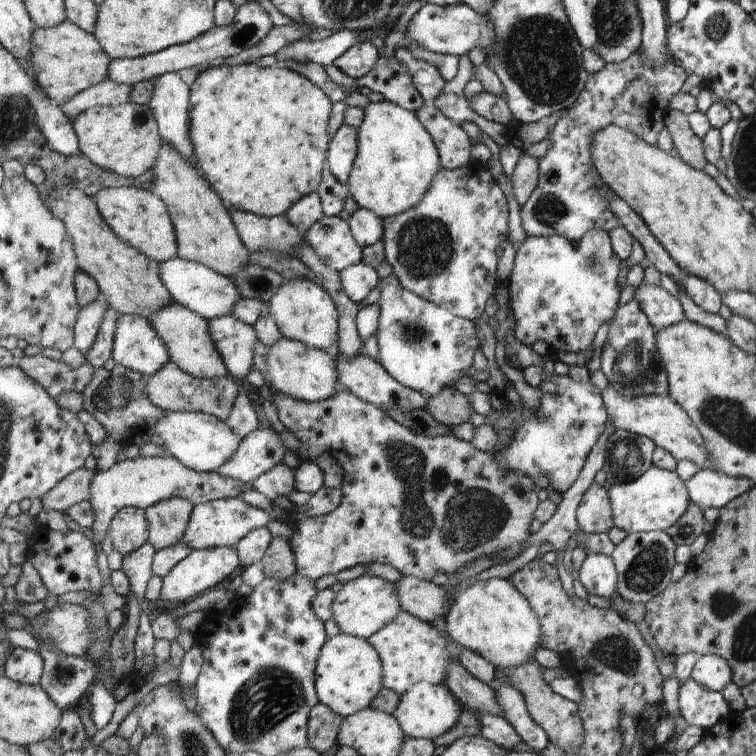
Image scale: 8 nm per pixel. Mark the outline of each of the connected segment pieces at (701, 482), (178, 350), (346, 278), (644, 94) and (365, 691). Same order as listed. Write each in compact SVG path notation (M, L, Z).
M698 469L685 484L689 489L689 497L700 509L721 509L741 494L748 493L755 482L746 477L733 477L712 469Z
M172 303L158 313L152 324L169 345L172 360L186 372L201 379L212 380L228 374L226 372L227 366L224 366L224 357L213 339L210 321L206 317L200 316L194 309L180 303Z
M362 262L350 265L338 274L343 292L356 304L364 302L370 291L380 282L380 276L376 276L376 270Z
M641 48L628 59L606 63L602 70L591 74L577 102L562 111L550 134L551 147L539 159L538 184L520 211L527 236L560 235L579 241L593 228L612 232L620 226L619 218L610 211L607 196L587 176L588 172L598 174L591 156L592 135L615 124L636 133L646 144L657 146L657 136L672 109L670 99L684 86L687 78L686 71L672 54L665 65L650 66Z
M338 633L324 643L315 668L318 700L343 718L372 706L384 687L384 662L367 639Z

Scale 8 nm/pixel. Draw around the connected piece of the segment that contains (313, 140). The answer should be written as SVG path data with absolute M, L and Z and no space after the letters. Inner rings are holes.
M257 62L238 66L217 63L199 74L192 89L192 137L199 166L226 206L279 217L303 196L317 192L328 142L332 142L328 138L330 100L318 85L284 65L262 68Z

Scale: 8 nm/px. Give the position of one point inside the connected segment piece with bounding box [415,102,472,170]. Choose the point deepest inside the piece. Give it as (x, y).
(455, 144)

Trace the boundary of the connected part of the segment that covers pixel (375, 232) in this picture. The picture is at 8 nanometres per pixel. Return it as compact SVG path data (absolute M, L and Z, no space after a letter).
M358 209L348 221L354 238L362 248L372 246L384 236L384 220L368 209Z

